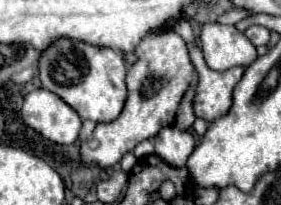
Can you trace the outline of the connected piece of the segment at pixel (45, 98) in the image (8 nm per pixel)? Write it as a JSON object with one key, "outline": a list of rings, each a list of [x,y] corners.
{"outline":[[[35,89],[25,97],[23,121],[45,139],[59,145],[75,143],[81,131],[77,111],[47,89]]]}

